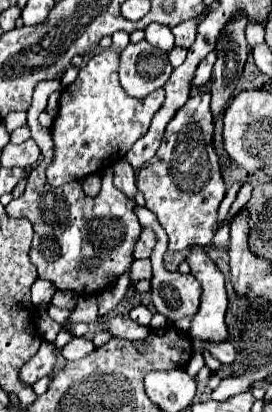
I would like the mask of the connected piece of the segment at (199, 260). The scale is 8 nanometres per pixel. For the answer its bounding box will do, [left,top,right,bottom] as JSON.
[185,244,227,342]

